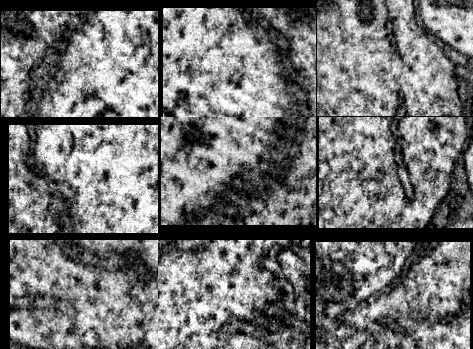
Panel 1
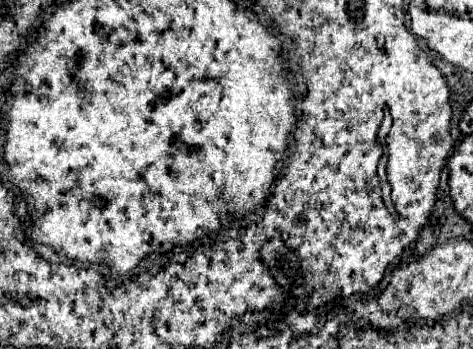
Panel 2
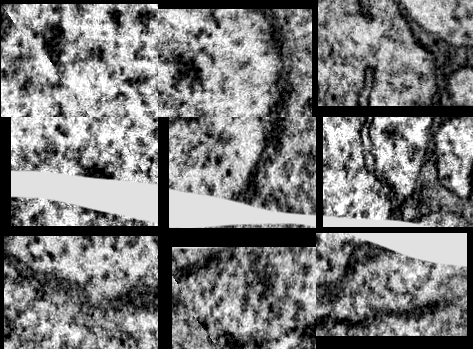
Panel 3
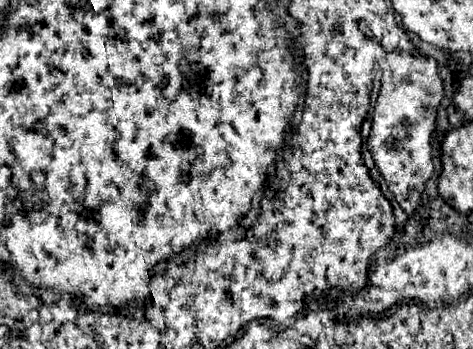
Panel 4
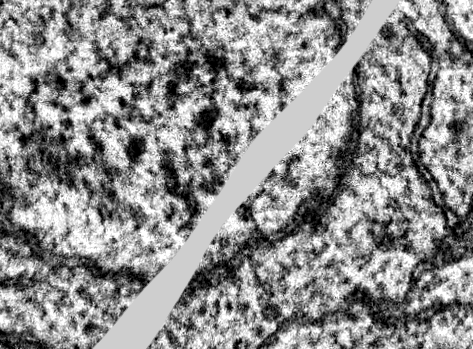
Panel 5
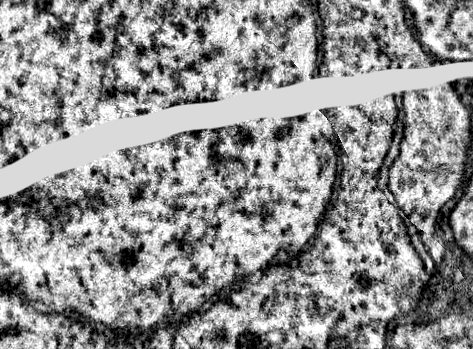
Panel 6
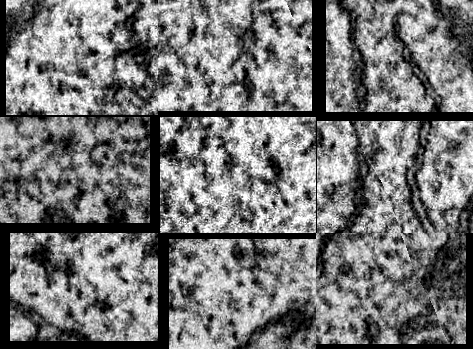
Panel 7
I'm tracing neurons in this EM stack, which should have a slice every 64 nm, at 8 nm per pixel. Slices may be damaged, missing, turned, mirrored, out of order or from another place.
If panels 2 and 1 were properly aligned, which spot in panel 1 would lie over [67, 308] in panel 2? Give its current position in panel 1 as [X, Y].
[94, 316]

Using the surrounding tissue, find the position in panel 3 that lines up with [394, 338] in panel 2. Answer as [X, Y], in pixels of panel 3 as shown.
[357, 330]

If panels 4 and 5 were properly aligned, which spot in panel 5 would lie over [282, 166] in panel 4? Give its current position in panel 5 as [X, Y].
[331, 167]

